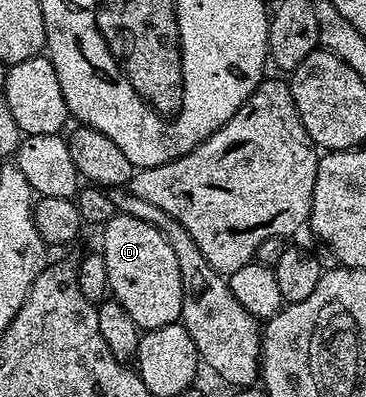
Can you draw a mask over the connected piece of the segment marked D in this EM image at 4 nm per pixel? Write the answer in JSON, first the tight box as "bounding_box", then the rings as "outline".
{"bounding_box":[101,213,182,331],"outline":[[[116,213],[102,227],[101,253],[109,271],[107,285],[110,297],[133,316],[140,331],[165,328],[165,324],[180,321],[182,316],[182,280],[177,259],[169,241],[153,224],[133,216]]]}

